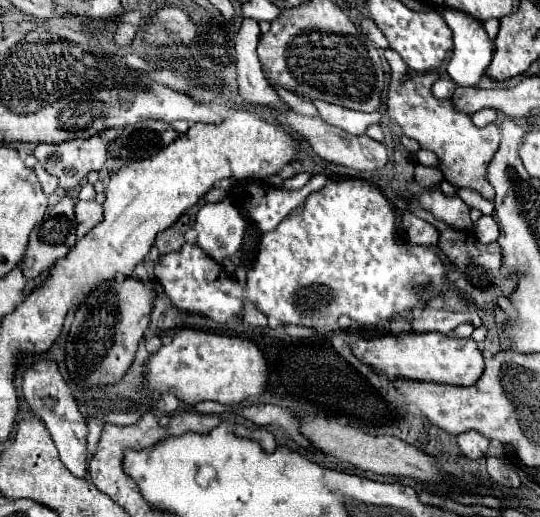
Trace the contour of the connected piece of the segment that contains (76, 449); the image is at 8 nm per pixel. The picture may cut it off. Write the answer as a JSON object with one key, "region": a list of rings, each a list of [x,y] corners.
{"region":[[[38,358],[30,364],[30,368],[24,370],[24,396],[36,416],[40,416],[60,452],[60,460],[66,464],[66,468],[74,476],[86,476],[88,460],[86,460],[86,424],[84,416],[78,410],[78,404],[72,396],[70,386],[66,384],[64,376],[60,374],[60,368],[54,360]]]}

